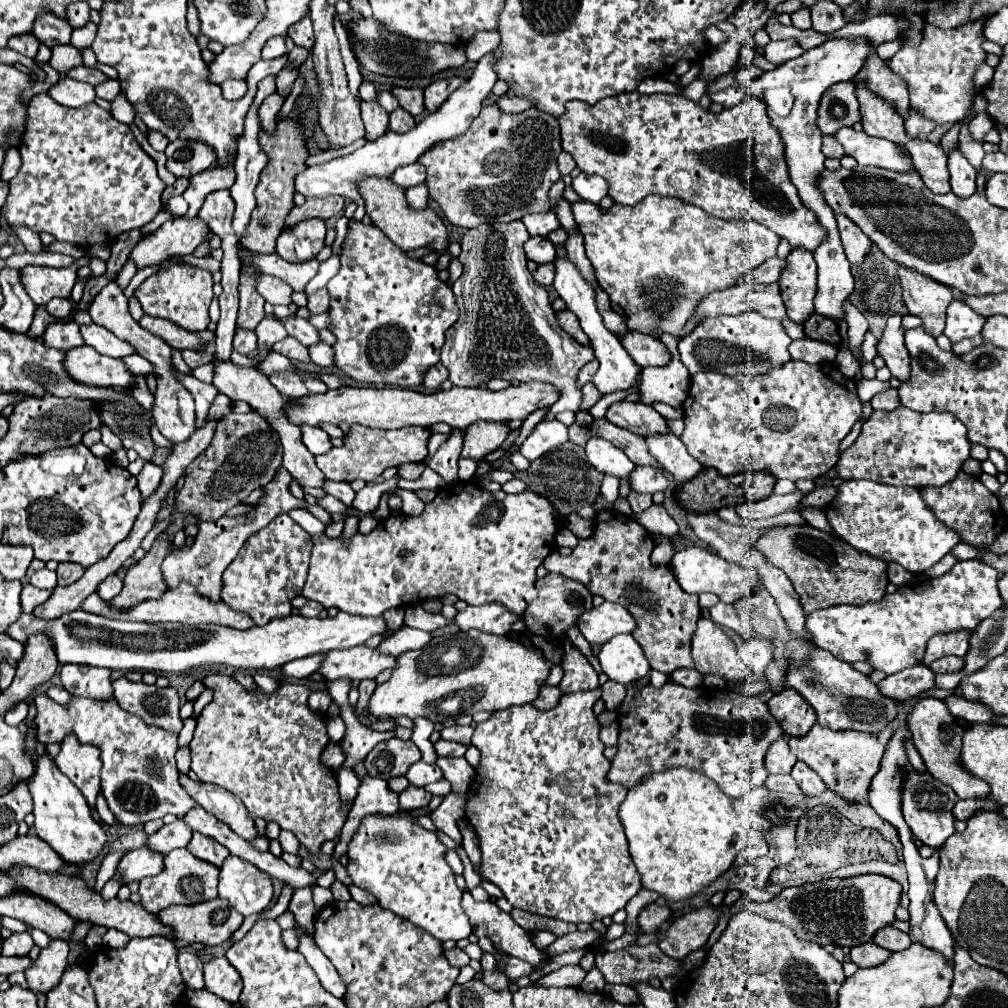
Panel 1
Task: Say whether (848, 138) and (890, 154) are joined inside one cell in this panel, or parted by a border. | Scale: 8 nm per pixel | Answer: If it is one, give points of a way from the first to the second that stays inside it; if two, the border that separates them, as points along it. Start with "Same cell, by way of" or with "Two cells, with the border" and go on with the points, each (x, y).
Same cell, by way of (869, 149)

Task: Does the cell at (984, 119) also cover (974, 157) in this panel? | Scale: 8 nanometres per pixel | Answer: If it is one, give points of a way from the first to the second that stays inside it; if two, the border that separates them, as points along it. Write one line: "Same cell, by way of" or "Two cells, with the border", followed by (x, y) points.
Two cells, with the border (967, 121), (968, 131), (969, 134), (973, 137), (973, 140), (981, 141), (984, 144)

